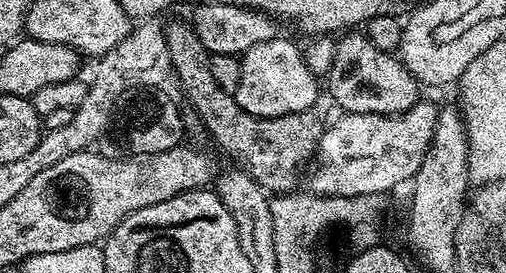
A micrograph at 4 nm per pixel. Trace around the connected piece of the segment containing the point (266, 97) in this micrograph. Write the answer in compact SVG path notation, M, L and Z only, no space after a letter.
M279 35L271 41L249 47L249 51L241 55L239 66L241 67L241 79L233 96L236 103L254 117L288 117L294 113L306 114L314 107L315 100L319 97L319 89L321 93L320 78L306 65L304 50L300 46L295 46L291 41L282 41L282 36Z

